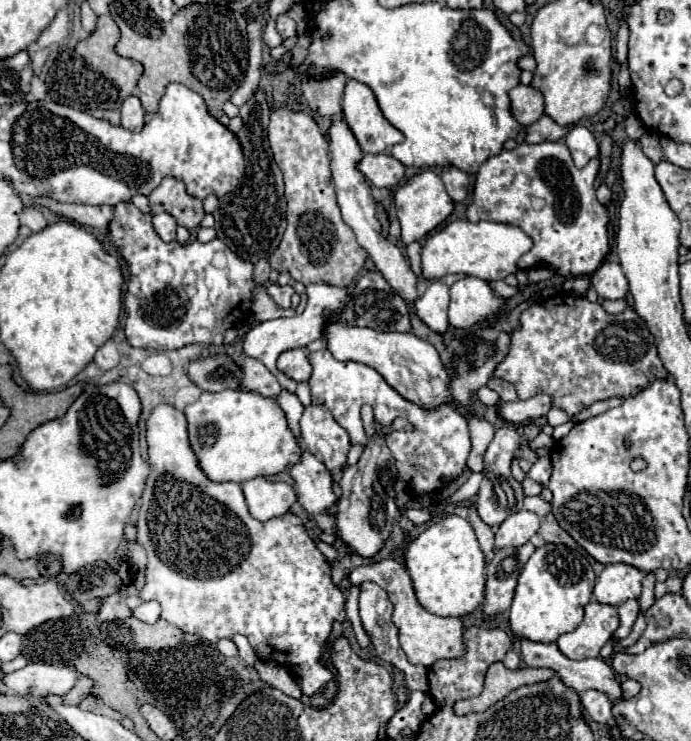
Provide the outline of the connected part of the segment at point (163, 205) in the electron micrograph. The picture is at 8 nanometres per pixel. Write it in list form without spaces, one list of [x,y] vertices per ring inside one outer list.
[[[165,177],[161,185],[149,195],[151,211],[159,213],[165,211],[175,217],[177,225],[195,231],[205,217],[203,201],[199,197],[189,197],[185,183],[177,181],[175,177]]]

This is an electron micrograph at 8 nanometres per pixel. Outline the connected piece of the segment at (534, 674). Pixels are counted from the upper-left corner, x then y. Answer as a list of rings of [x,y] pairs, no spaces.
[[[493,663],[487,671],[485,677],[485,689],[479,697],[471,697],[465,701],[455,703],[455,713],[465,715],[471,711],[485,711],[497,701],[501,701],[505,695],[515,691],[517,687],[539,683],[551,679],[555,673],[553,669],[531,669],[531,667],[521,667],[517,671],[507,669],[503,663]]]

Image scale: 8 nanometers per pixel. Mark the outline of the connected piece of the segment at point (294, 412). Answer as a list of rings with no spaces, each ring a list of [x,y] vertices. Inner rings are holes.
[[[283,389],[283,391],[279,393],[279,397],[277,397],[277,403],[279,403],[281,409],[285,411],[285,417],[287,417],[287,423],[289,423],[289,427],[291,427],[291,431],[293,431],[295,437],[299,439],[299,433],[301,433],[301,429],[299,429],[299,419],[301,419],[301,413],[303,413],[301,401],[297,399],[295,393],[289,393],[287,389]]]

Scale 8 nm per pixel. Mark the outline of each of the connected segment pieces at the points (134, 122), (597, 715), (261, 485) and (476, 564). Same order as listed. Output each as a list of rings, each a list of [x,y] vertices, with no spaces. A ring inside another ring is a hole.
[[[137,95],[127,97],[121,107],[121,127],[129,131],[141,131],[143,123],[145,123],[145,111],[141,99]]]
[[[585,691],[581,695],[581,703],[585,707],[585,711],[589,713],[591,721],[599,723],[599,725],[609,725],[611,723],[611,701],[607,699],[607,695],[599,693],[599,691]]]
[[[255,477],[251,481],[241,483],[249,513],[257,521],[269,521],[273,517],[281,517],[289,513],[291,505],[297,501],[297,495],[287,483],[273,483],[265,477]]]
[[[447,515],[415,537],[405,553],[405,567],[413,579],[419,603],[441,617],[465,617],[485,601],[485,557],[467,519]]]

